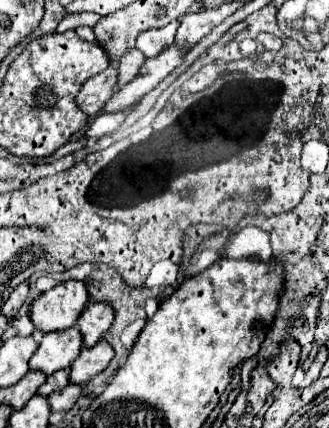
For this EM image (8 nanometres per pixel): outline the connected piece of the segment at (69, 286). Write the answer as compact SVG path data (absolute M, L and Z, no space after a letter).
M64 281L32 303L30 317L36 329L44 333L62 331L76 325L88 299L90 295L82 281Z

